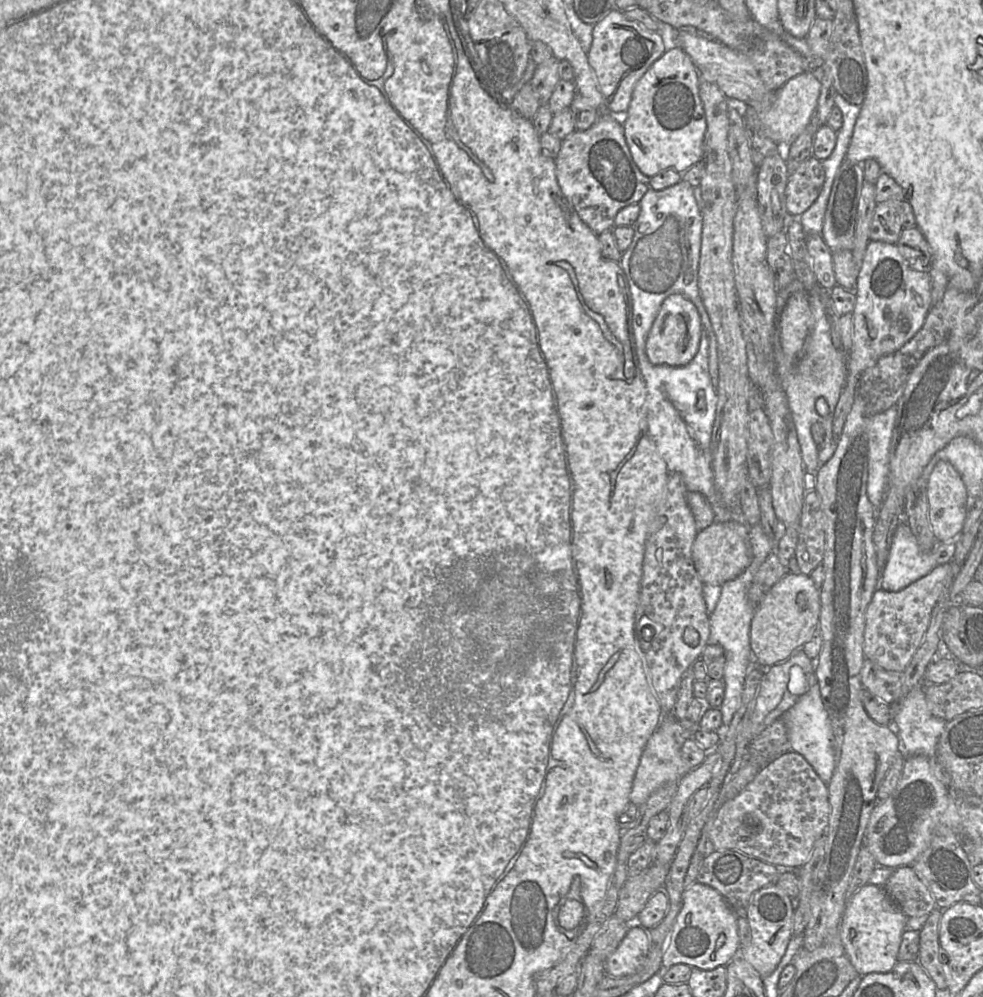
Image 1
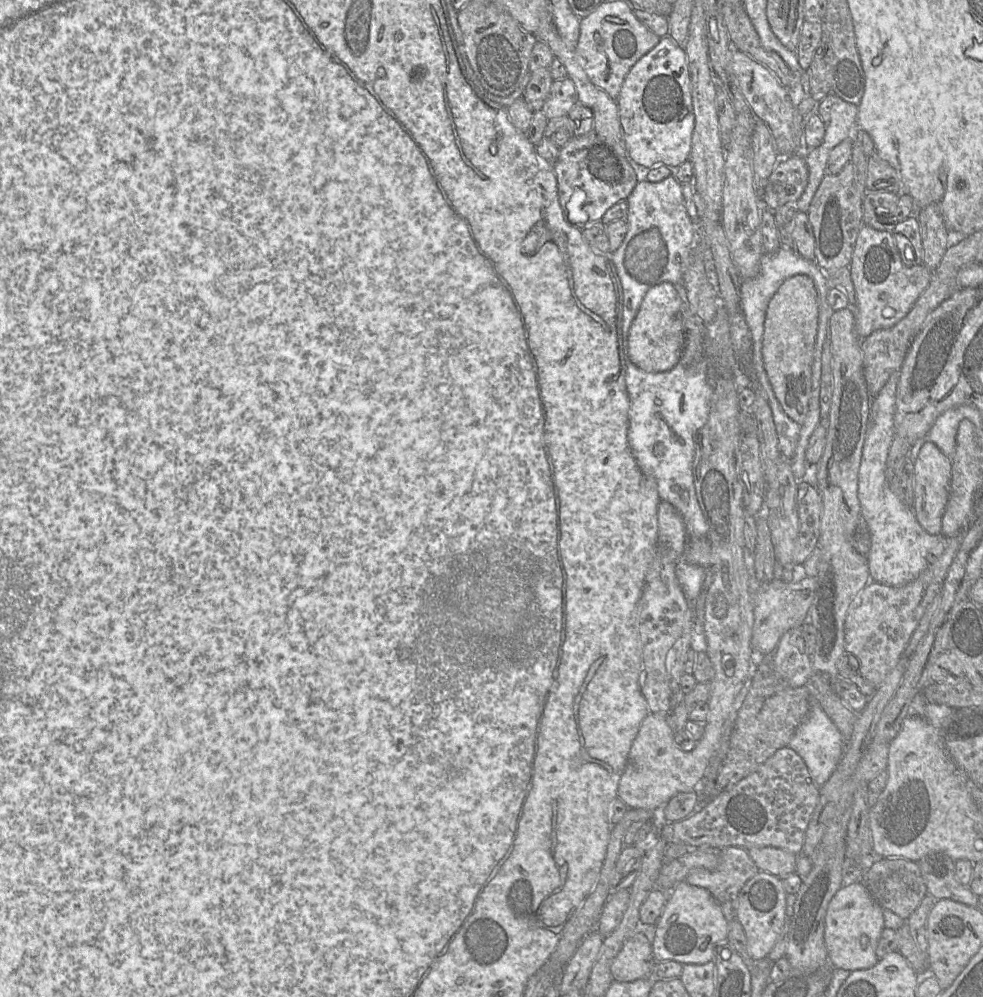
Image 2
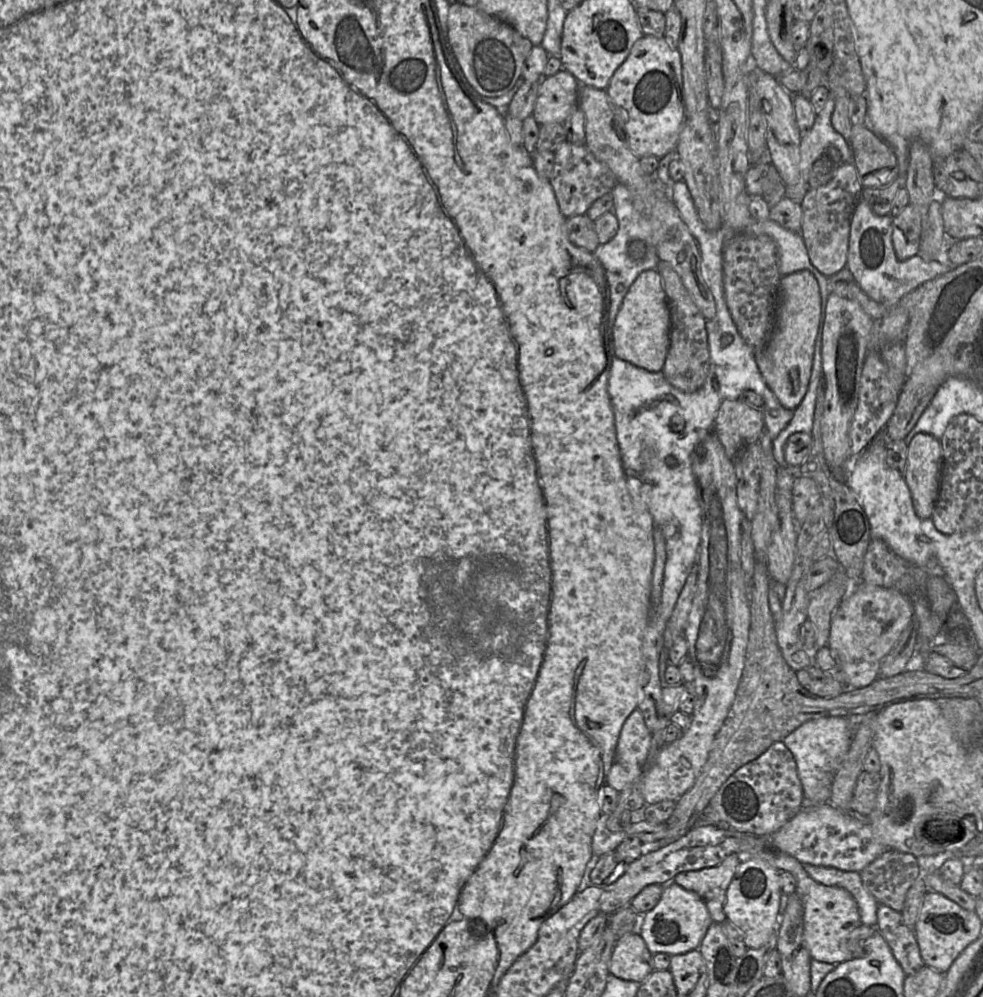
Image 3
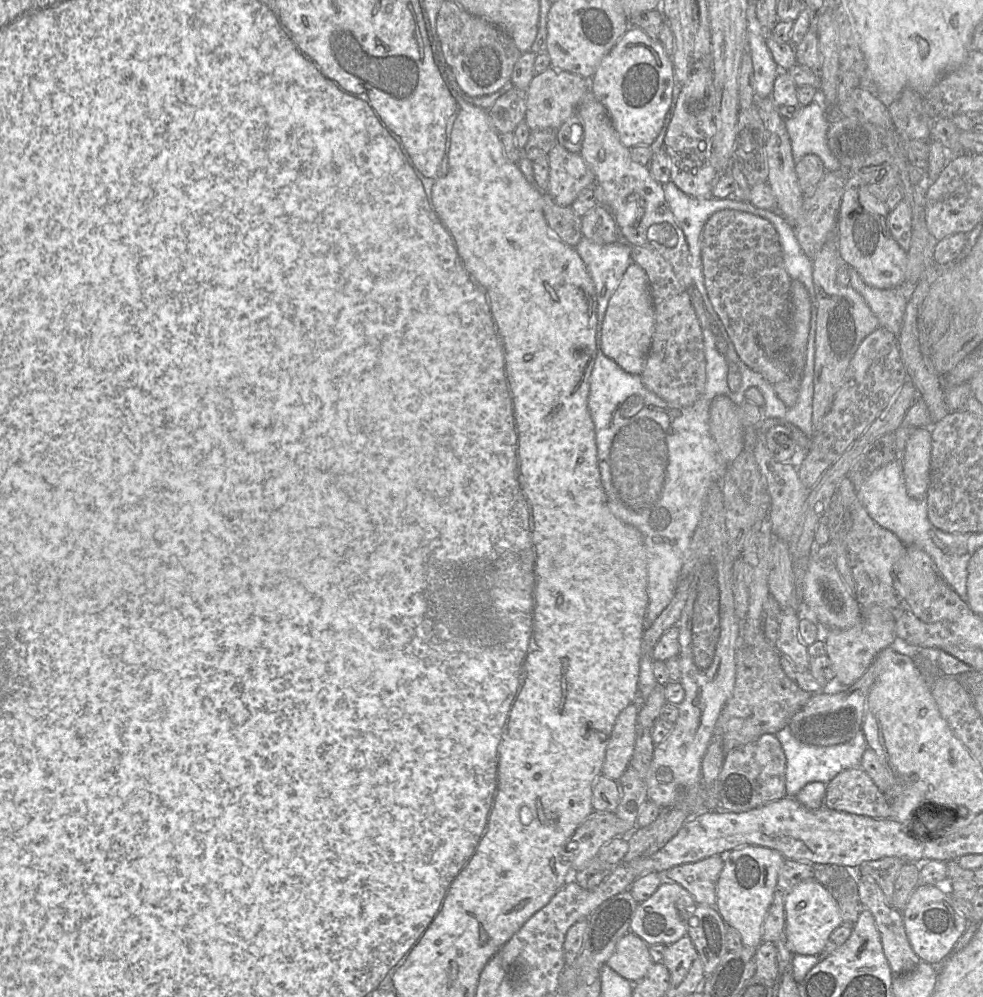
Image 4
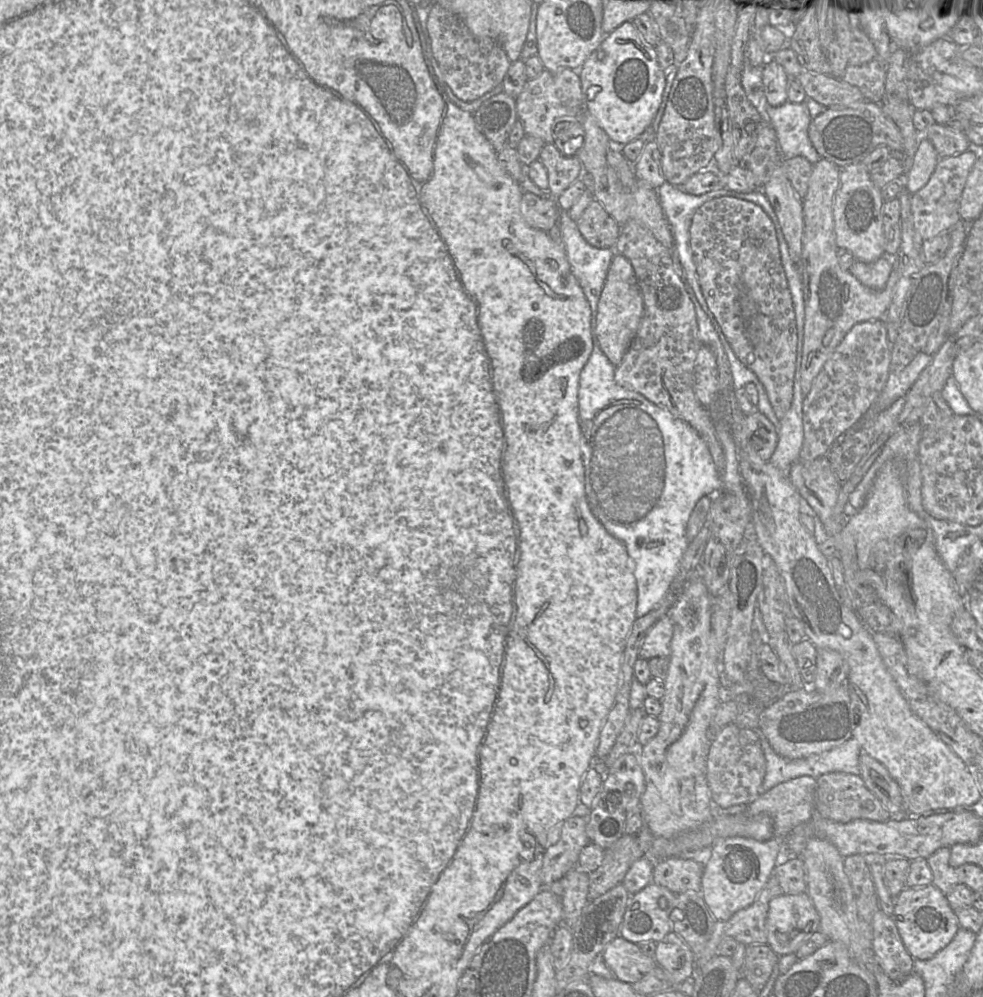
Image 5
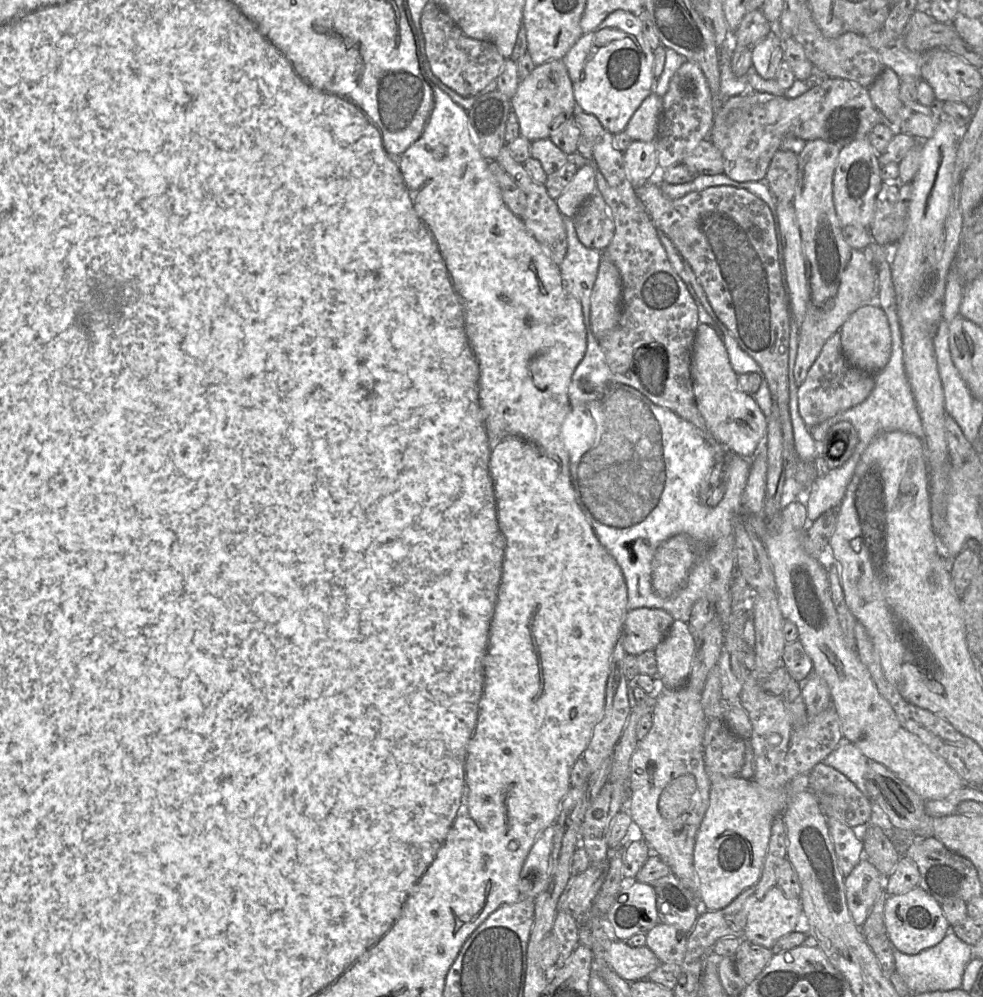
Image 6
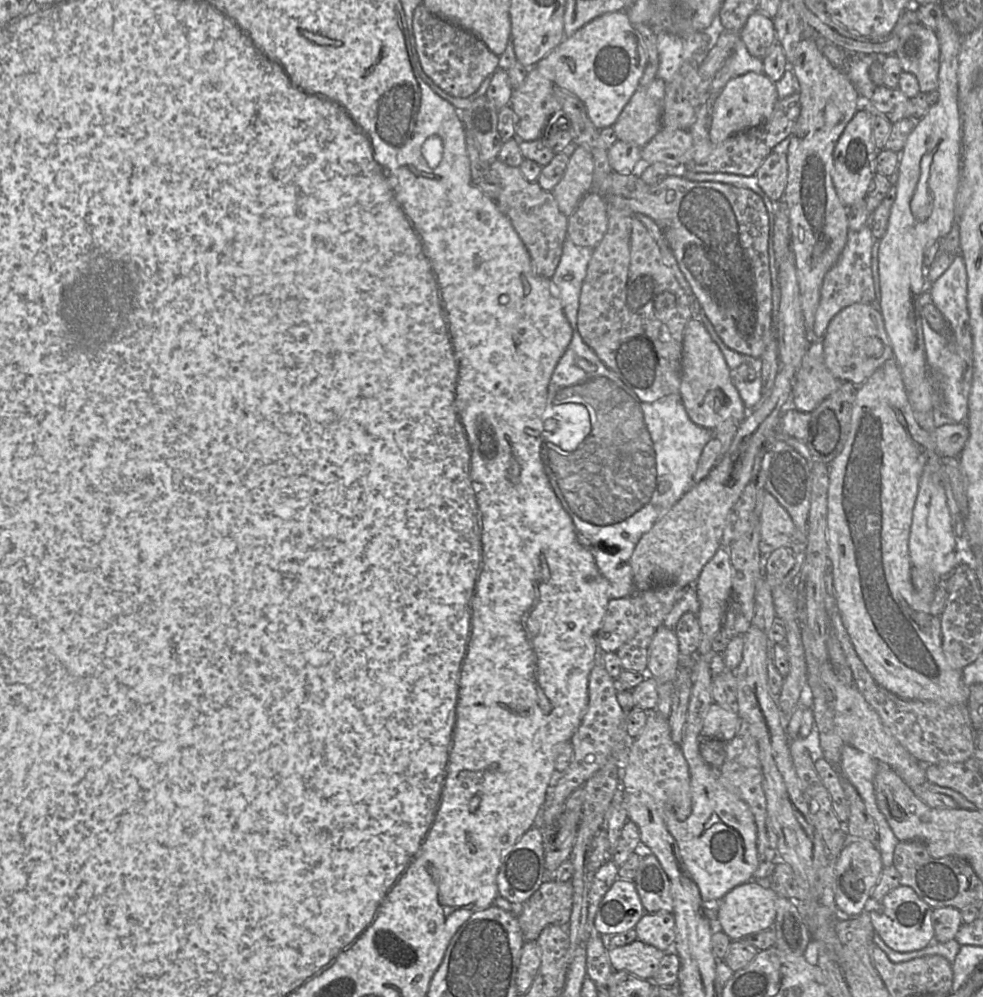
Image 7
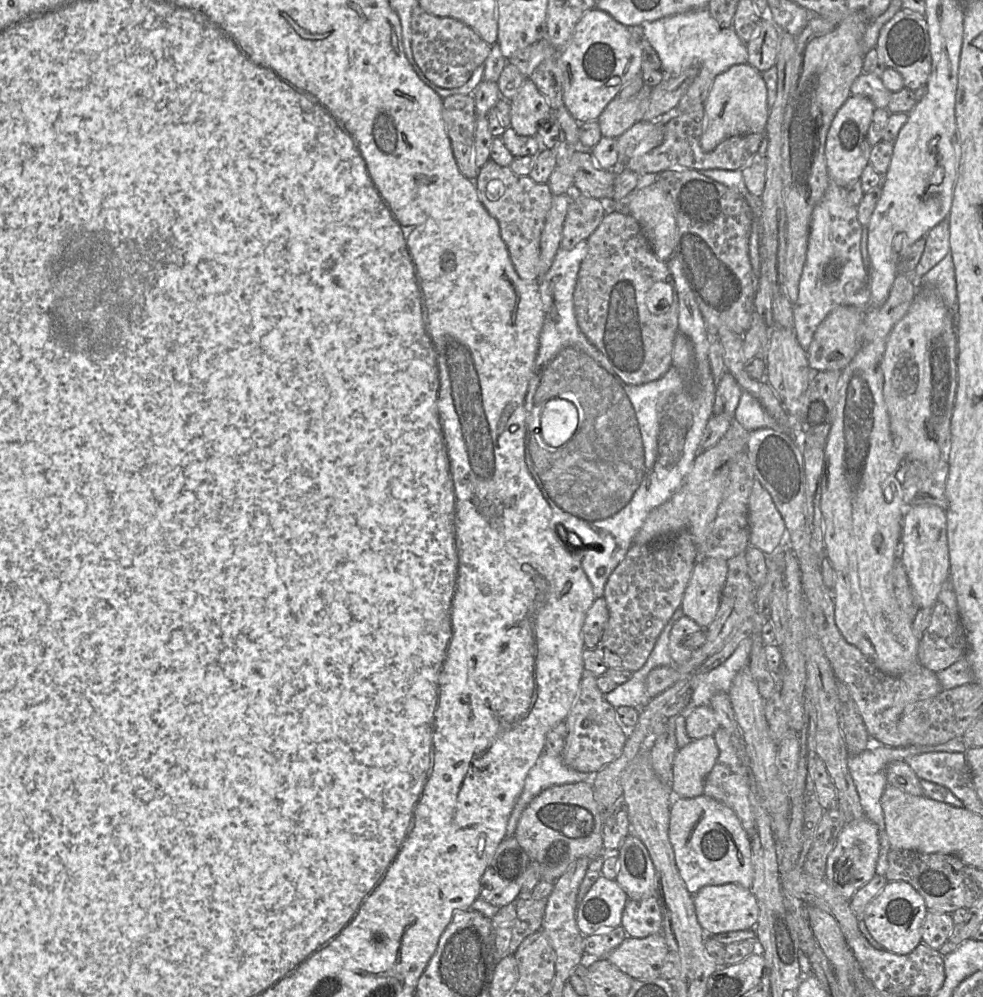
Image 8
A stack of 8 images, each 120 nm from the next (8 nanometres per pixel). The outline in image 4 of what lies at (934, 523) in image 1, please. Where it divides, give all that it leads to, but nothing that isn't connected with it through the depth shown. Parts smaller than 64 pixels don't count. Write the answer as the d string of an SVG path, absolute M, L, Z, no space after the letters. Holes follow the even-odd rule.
M931 428L914 429L902 452L905 485L917 500L926 499L930 482Z

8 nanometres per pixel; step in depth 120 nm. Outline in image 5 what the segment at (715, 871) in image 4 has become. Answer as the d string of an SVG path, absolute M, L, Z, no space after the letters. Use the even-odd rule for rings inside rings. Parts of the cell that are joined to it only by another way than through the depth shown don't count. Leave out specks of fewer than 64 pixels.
M667 858L653 864L653 884L675 894L700 892L704 864L692 859Z

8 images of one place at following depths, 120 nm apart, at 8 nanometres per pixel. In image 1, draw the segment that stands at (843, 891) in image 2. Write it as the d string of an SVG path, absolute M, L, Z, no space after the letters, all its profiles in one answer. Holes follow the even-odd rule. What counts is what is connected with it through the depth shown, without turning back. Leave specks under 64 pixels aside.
M867 883L847 899L838 928L845 951L857 972L864 976L869 973L887 973L897 964L902 935L907 930L908 917L889 897L883 886Z

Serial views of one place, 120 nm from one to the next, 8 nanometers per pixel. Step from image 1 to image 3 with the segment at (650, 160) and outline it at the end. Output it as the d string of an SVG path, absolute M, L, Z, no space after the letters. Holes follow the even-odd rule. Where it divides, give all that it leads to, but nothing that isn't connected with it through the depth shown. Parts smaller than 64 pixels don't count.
M642 36L614 72L606 93L612 103L615 125L637 158L655 156L660 159L675 152L679 134L686 121L686 110L682 100L681 55L675 46L669 44L664 37Z

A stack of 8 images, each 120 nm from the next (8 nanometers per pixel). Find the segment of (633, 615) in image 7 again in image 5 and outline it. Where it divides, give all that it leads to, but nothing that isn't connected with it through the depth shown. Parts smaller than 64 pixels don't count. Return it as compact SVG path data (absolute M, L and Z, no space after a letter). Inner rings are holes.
M667 614L647 632L639 651L639 657L645 660L654 657L670 657L673 635L674 624Z

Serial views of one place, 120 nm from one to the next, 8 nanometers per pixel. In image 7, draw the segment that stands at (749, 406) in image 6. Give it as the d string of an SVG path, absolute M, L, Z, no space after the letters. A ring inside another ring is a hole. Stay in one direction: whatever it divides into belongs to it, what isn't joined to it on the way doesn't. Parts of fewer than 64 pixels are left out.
M695 319L688 322L684 331L680 398L690 419L711 430L728 419L741 423L749 413L733 383L722 351L703 323Z

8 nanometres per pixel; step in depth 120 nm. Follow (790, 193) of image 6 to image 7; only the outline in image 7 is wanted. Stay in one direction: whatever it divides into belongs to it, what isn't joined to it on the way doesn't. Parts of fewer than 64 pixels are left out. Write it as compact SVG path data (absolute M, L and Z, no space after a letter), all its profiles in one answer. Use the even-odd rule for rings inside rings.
M784 153L769 154L755 173L761 189L772 201L781 200L787 185L788 163Z

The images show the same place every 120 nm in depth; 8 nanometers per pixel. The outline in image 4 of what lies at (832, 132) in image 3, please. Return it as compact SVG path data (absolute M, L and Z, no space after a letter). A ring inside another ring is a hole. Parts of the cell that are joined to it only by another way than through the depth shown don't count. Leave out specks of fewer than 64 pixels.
M820 92L816 101L807 106L801 106L794 117L785 119L795 163L804 156L813 154L821 159L827 171L841 168L841 164L827 144L829 118L826 112L828 107Z

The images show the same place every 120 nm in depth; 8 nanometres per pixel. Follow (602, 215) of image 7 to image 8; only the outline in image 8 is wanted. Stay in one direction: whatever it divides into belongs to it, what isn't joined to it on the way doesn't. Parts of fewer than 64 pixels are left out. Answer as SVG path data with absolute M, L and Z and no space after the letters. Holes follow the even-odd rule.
M575 194L564 223L560 247L573 249L581 241L588 240L607 214L606 202L586 194Z

